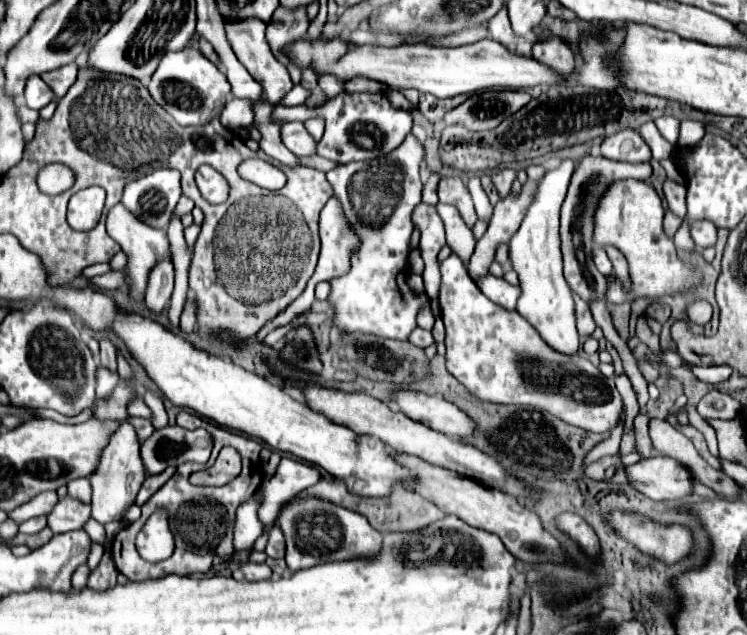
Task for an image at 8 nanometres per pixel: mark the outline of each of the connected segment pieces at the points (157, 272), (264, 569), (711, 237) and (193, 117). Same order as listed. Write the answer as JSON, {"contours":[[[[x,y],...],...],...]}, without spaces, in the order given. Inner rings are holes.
{"contours":[[[[170,258],[164,262],[158,262],[148,274],[148,288],[146,288],[146,306],[160,314],[166,310],[166,304],[174,290],[174,264]]],[[[246,562],[244,566],[240,566],[234,574],[234,578],[240,578],[240,580],[250,580],[250,582],[260,582],[260,580],[268,580],[272,576],[272,570],[266,566],[266,564],[252,564],[252,562]]],[[[700,220],[692,224],[692,238],[698,248],[708,248],[716,244],[716,226],[712,222]]],[[[188,46],[178,52],[168,52],[160,60],[152,80],[148,84],[152,98],[164,106],[180,126],[198,126],[210,122],[224,110],[224,104],[230,96],[230,84],[224,72],[218,70],[198,48]]]]}

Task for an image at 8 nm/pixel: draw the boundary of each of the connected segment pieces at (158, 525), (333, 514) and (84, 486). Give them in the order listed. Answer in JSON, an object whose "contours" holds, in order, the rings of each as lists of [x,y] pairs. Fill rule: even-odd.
{"contours":[[[[158,508],[136,538],[136,548],[140,556],[148,562],[162,562],[174,552],[174,534],[168,524],[168,510]]],[[[294,498],[282,510],[276,524],[286,536],[286,564],[290,572],[348,558],[376,558],[382,546],[382,534],[374,530],[362,514],[320,498]]],[[[74,480],[68,484],[68,494],[84,504],[90,504],[90,496],[92,496],[92,488],[88,480]]]]}

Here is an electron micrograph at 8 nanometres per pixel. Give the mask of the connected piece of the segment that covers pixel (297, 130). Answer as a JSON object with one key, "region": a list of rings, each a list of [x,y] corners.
{"region":[[[288,122],[282,124],[280,128],[280,136],[284,146],[298,154],[298,156],[308,156],[308,154],[316,154],[316,142],[312,140],[312,136],[306,132],[302,122]]]}

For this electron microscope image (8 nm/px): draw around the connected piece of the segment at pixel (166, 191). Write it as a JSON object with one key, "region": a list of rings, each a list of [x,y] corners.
{"region":[[[160,168],[130,182],[124,190],[122,204],[148,226],[164,228],[170,222],[180,196],[180,172]]]}

